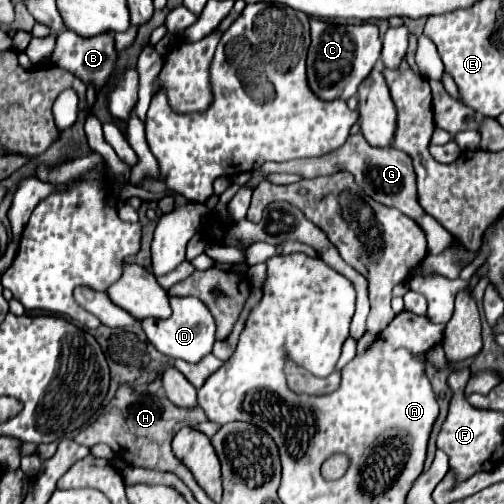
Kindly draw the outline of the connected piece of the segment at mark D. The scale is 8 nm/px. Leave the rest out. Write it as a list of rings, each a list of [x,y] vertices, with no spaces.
[[[170,296],[170,308],[172,314],[170,318],[144,318],[142,320],[142,330],[148,338],[148,342],[152,342],[156,346],[156,350],[160,350],[164,356],[168,358],[182,358],[186,362],[198,362],[202,356],[212,352],[212,344],[214,344],[214,318],[208,312],[208,308],[204,306],[202,300],[198,298],[176,298]]]

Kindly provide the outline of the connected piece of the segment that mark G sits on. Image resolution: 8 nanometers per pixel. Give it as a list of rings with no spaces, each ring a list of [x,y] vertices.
[[[350,134],[348,142],[344,146],[340,146],[340,150],[332,150],[332,154],[320,156],[320,158],[300,158],[300,160],[292,160],[292,162],[266,162],[262,168],[252,172],[252,178],[248,182],[250,188],[258,186],[258,182],[262,182],[262,174],[266,172],[288,172],[288,174],[298,174],[300,178],[316,178],[316,176],[328,176],[334,174],[338,170],[348,170],[354,174],[356,184],[376,202],[386,204],[386,206],[394,206],[400,212],[404,212],[406,216],[410,216],[418,226],[424,228],[426,238],[428,238],[428,253],[432,255],[439,254],[444,248],[452,242],[452,234],[448,234],[448,230],[444,230],[432,216],[428,216],[424,212],[424,208],[418,204],[418,196],[416,196],[416,174],[414,174],[414,166],[412,166],[412,158],[400,150],[388,148],[388,150],[380,150],[370,146],[362,134]]]

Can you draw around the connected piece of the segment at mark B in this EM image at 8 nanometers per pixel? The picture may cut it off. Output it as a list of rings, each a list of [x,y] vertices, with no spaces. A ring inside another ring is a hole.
[[[64,30],[58,34],[52,62],[56,66],[76,74],[86,86],[94,84],[94,88],[98,92],[108,84],[108,78],[112,76],[114,66],[118,62],[118,50],[116,50],[116,42],[114,42],[114,34],[96,34],[96,38],[80,38],[80,34],[74,34],[72,30]]]

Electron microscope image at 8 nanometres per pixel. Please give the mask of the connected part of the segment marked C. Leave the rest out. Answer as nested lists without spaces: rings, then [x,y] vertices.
[[[310,20],[310,48],[308,48],[308,82],[310,88],[322,100],[348,100],[356,94],[360,82],[374,68],[382,40],[378,36],[378,28],[370,22],[366,24],[328,24],[328,20]]]

